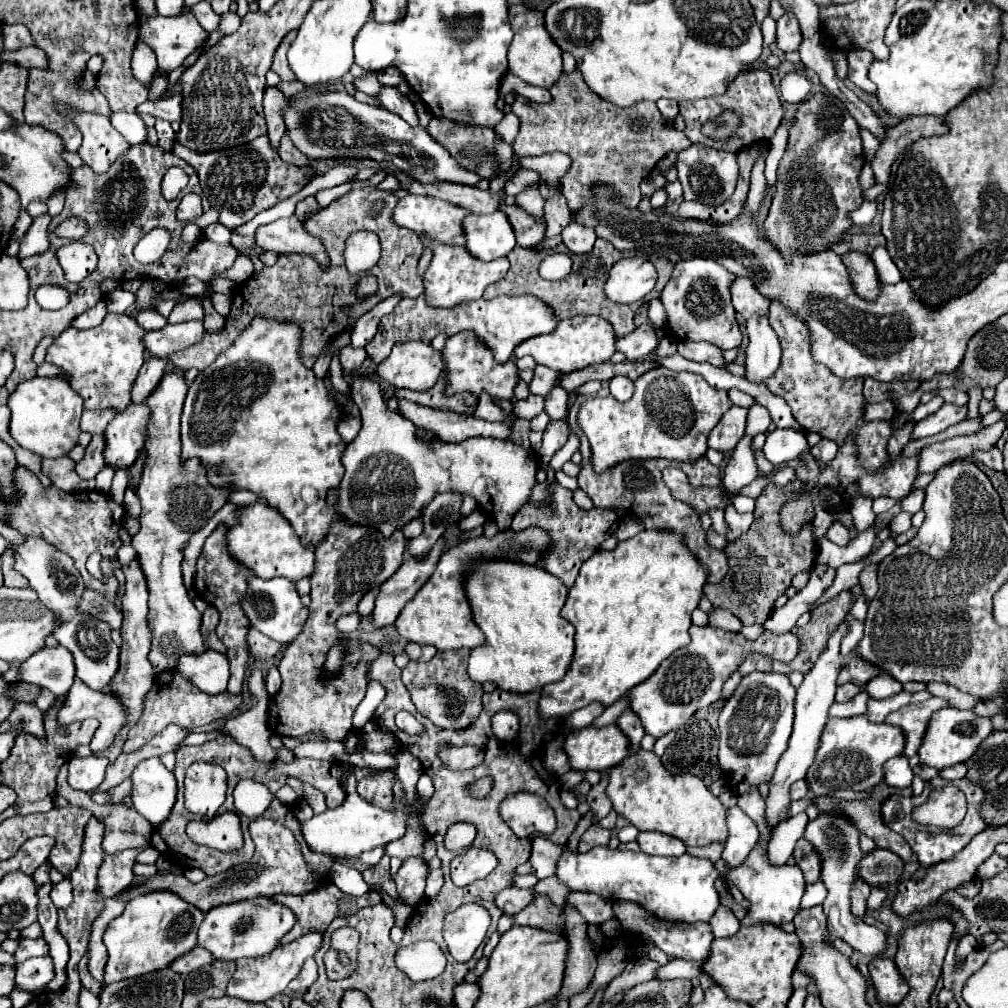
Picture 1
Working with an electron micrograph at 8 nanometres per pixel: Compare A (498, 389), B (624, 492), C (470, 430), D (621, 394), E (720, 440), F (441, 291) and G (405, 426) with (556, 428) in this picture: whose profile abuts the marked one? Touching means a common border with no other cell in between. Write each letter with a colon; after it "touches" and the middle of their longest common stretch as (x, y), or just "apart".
A: apart
B: touches (567, 426)
C: apart
D: apart
E: apart
F: apart
G: touches (538, 461)

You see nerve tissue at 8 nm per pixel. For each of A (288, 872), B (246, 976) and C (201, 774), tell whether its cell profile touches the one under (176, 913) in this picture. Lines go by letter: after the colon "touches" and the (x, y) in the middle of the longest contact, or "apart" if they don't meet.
A: touches (173, 892)
B: apart
C: apart

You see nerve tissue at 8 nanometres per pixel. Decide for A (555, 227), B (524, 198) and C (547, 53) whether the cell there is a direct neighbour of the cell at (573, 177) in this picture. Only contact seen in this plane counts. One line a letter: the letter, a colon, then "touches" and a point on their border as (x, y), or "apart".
A: touches (566, 201)
B: apart
C: touches (556, 80)

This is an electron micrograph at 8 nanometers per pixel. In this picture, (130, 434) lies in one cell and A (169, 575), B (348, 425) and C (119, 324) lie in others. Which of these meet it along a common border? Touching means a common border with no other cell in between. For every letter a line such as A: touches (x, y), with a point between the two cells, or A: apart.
A: touches (147, 423)
B: apart
C: touches (125, 408)

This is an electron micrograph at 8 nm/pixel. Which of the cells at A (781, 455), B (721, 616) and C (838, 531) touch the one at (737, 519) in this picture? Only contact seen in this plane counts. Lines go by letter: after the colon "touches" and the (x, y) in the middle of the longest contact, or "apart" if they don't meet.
A: apart
B: apart
C: apart

